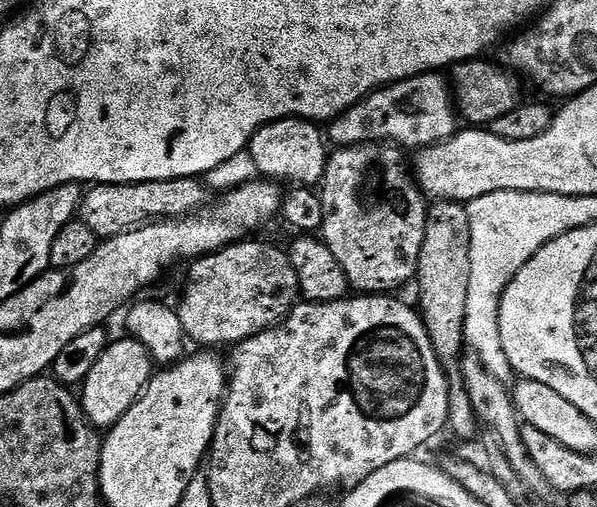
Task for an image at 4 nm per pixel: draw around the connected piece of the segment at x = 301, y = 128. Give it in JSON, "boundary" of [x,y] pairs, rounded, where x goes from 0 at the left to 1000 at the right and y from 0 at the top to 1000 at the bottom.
{"boundary":[[[479,231],[437,249],[422,266],[417,288],[429,343],[447,353],[466,353],[469,359],[487,357],[481,361],[499,361],[508,369],[533,367],[541,355],[551,308],[543,256],[539,262],[534,254],[539,252],[529,241],[511,239],[504,231]]]}

